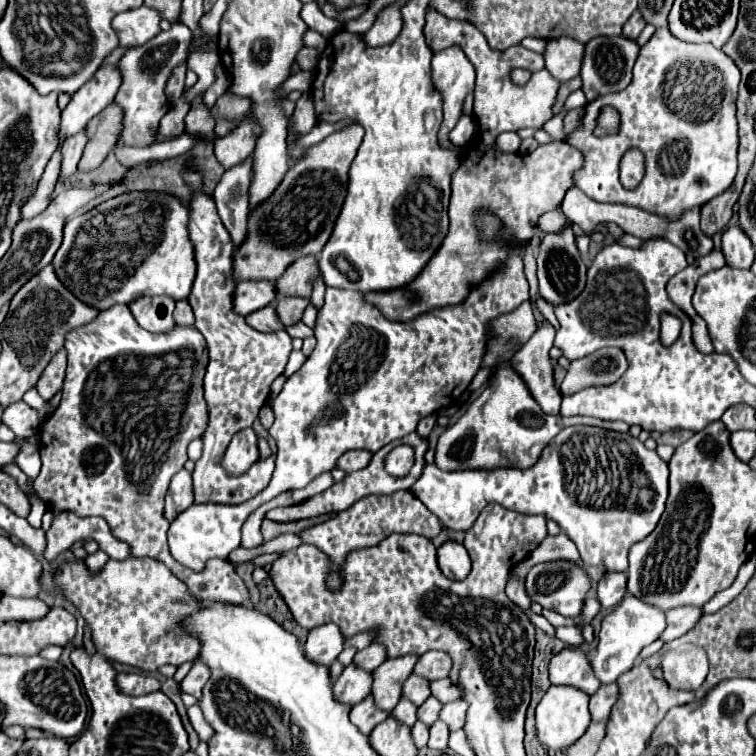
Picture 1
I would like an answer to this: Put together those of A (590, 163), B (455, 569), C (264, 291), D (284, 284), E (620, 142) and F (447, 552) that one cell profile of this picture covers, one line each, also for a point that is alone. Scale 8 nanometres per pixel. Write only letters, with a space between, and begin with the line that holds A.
A E
B F
C
D

